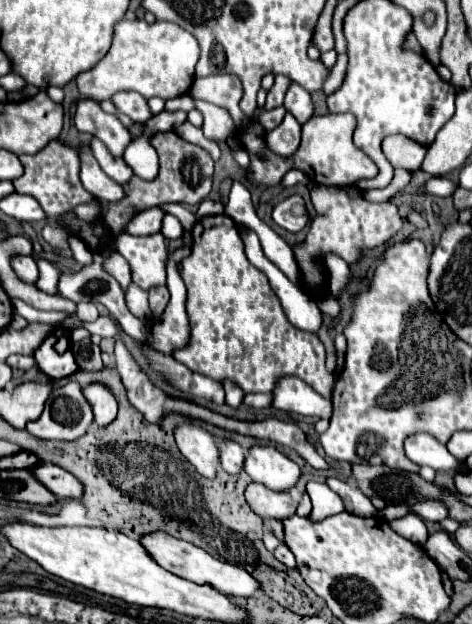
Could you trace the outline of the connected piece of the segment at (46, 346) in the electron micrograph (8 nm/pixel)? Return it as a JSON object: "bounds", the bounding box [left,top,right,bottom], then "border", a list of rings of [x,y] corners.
{"bounds":[34,334,78,380],"border":[[[52,334],[52,338],[44,338],[44,342],[40,344],[40,350],[36,350],[36,354],[34,354],[38,368],[40,368],[48,378],[54,378],[54,380],[72,376],[72,374],[78,370],[76,358],[74,358],[72,352],[58,354],[58,352],[54,350],[54,344],[58,342],[60,336],[64,336],[64,334]]]}

